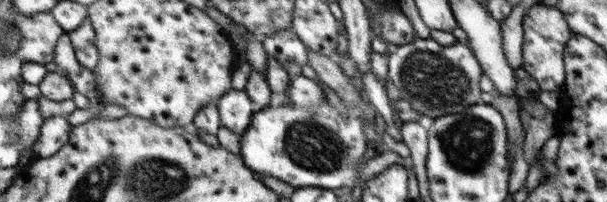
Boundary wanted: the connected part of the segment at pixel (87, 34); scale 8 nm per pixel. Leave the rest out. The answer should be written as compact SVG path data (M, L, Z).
M86 17L82 25L66 33L75 50L77 61L82 66L92 70L98 64L99 59L96 46L96 31L92 26L92 21L89 17Z

